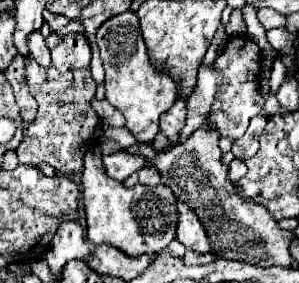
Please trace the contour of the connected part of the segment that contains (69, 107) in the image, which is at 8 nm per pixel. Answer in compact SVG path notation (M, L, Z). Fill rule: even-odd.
M51 34L47 38L47 48L51 50L51 68L41 68L35 60L25 60L27 70L27 86L35 100L39 102L39 112L35 122L27 128L23 142L17 148L19 164L35 166L39 162L51 164L59 174L81 172L83 156L91 150L93 132L97 126L97 114L93 112L91 98L95 82L91 78L89 62L91 62L91 46L83 34L67 34L57 36Z

